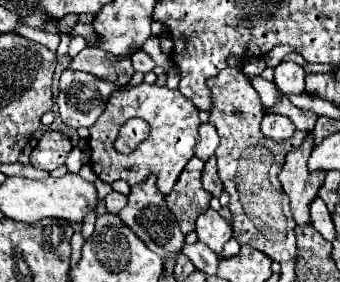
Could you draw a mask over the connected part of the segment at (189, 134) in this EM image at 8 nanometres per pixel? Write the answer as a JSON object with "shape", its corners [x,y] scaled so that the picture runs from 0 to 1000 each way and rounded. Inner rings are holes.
{"shape":[[[418,291],[412,305],[388,305],[388,319],[365,319],[365,333],[341,333],[329,362],[318,362],[318,390],[282,426],[282,447],[265,454],[265,582],[282,624],[294,638],[329,652],[335,638],[371,638],[382,660],[424,645],[441,610],[459,617],[459,660],[476,674],[476,688],[500,688],[518,631],[553,582],[553,567],[571,553],[571,518],[582,496],[582,390],[576,376],[535,340],[524,319],[500,312],[465,312],[459,298]],[[382,418],[418,418],[441,440],[441,475],[429,496],[412,504],[412,518],[382,539],[359,546],[335,525],[335,496],[347,489],[353,447]]]}

